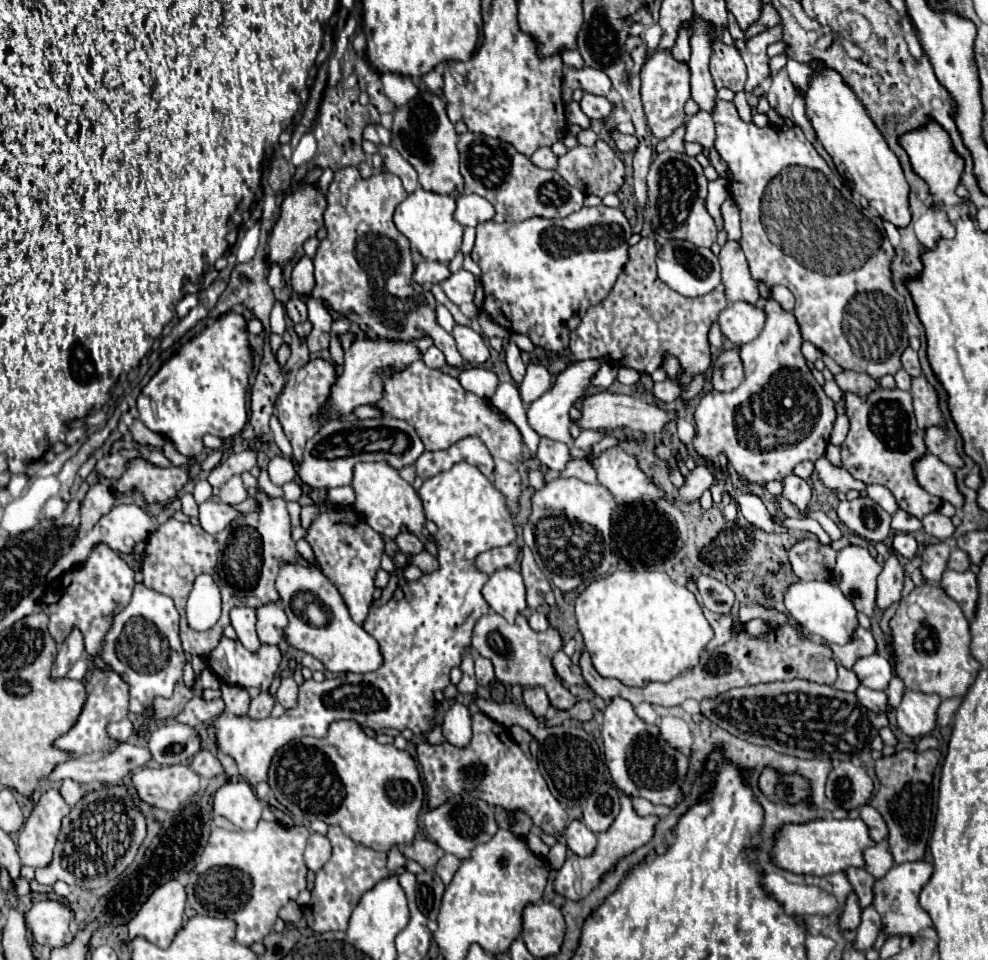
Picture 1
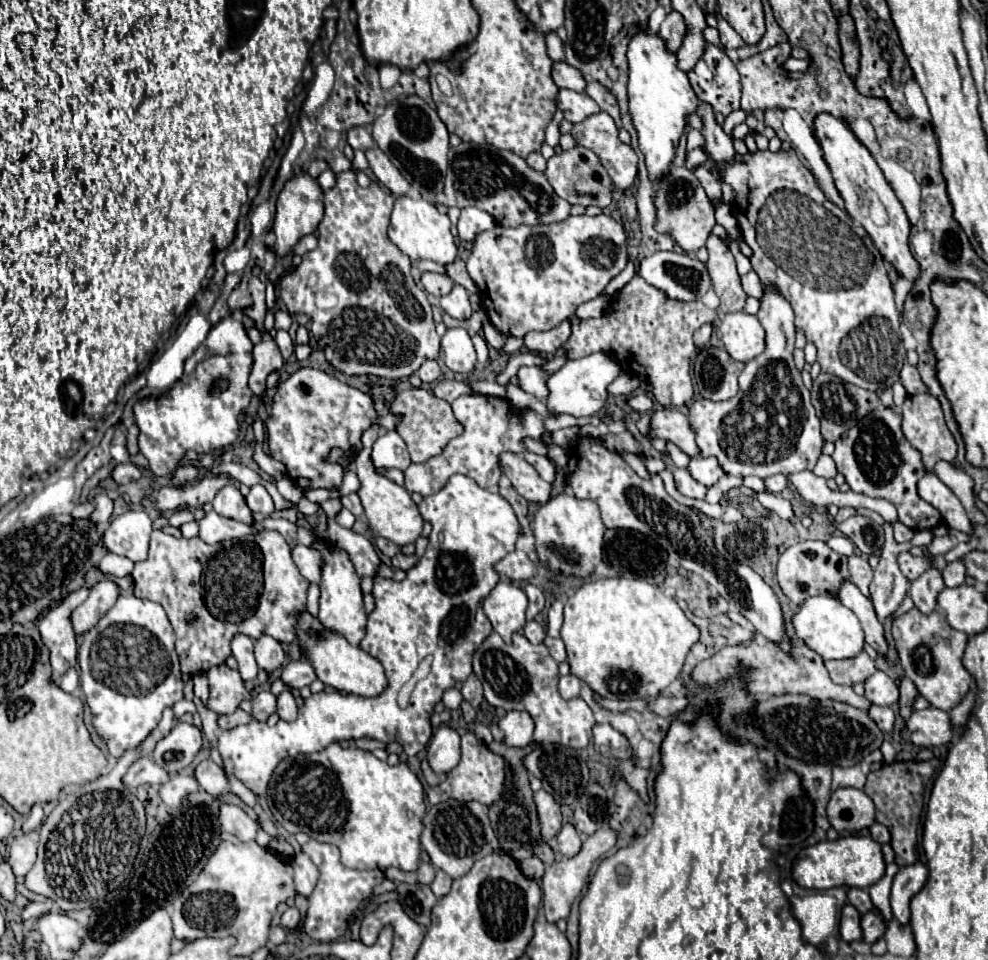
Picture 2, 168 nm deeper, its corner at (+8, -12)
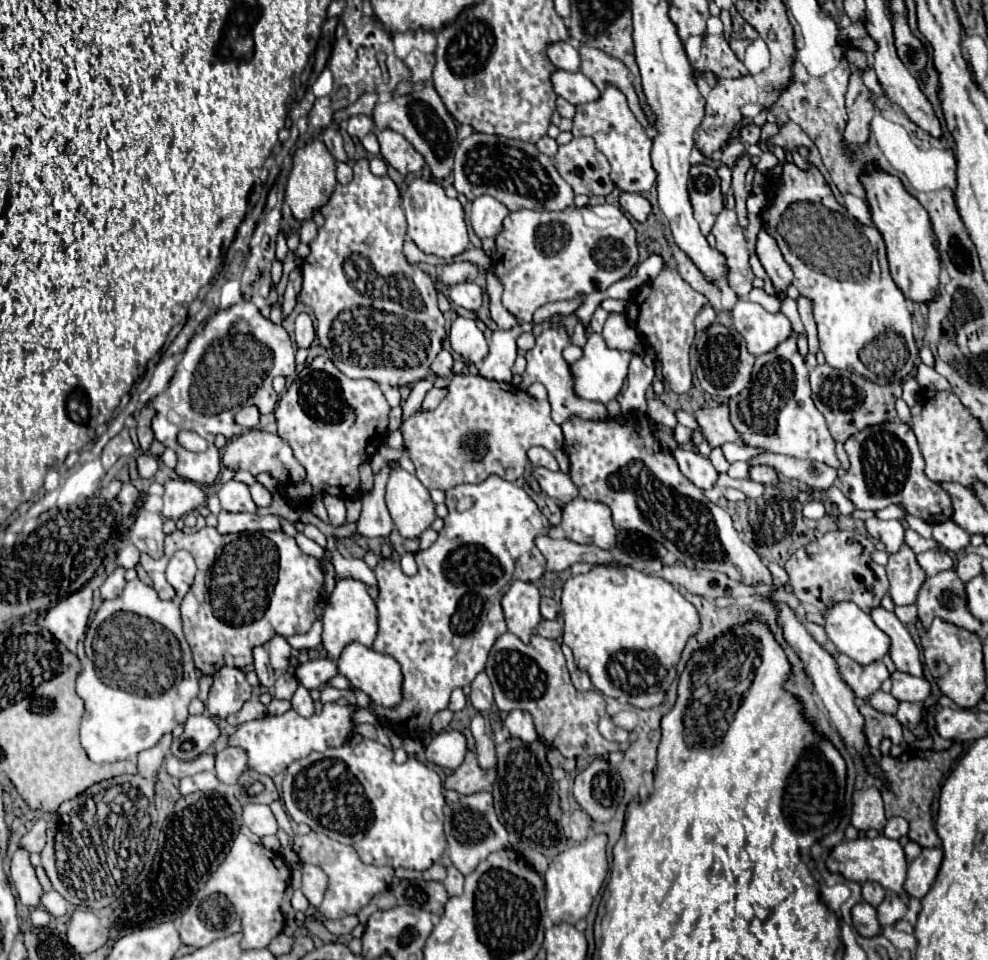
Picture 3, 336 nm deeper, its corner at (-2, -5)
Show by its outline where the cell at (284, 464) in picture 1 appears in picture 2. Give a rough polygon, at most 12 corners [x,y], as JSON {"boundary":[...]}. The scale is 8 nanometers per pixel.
{"boundary":[[263,484],[251,488],[247,506],[253,512],[271,514],[273,500]]}

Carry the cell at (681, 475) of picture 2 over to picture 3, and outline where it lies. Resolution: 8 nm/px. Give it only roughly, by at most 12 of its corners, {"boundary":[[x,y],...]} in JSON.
{"boundary":[[677,449],[681,473],[699,489],[711,489],[717,471],[697,451]]}

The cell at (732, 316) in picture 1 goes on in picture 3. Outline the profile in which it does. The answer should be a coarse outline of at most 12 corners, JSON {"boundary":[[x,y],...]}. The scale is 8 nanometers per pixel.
{"boundary":[[747,299],[735,303],[733,323],[755,357],[793,333],[783,313]]}

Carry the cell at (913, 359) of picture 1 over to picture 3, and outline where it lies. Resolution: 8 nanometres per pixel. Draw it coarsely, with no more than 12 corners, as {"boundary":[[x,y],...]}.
{"boundary":[[923,363],[917,369],[917,383],[929,391],[951,389],[949,381]]}

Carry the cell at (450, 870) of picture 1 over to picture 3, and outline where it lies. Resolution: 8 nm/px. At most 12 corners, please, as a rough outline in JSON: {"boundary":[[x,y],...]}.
{"boundary":[[447,867],[443,887],[449,897],[463,893],[463,875]]}

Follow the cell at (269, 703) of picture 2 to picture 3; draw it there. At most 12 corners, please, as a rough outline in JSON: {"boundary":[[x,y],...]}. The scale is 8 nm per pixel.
{"boundary":[[293,673],[277,677],[275,699],[291,699],[299,679]]}

